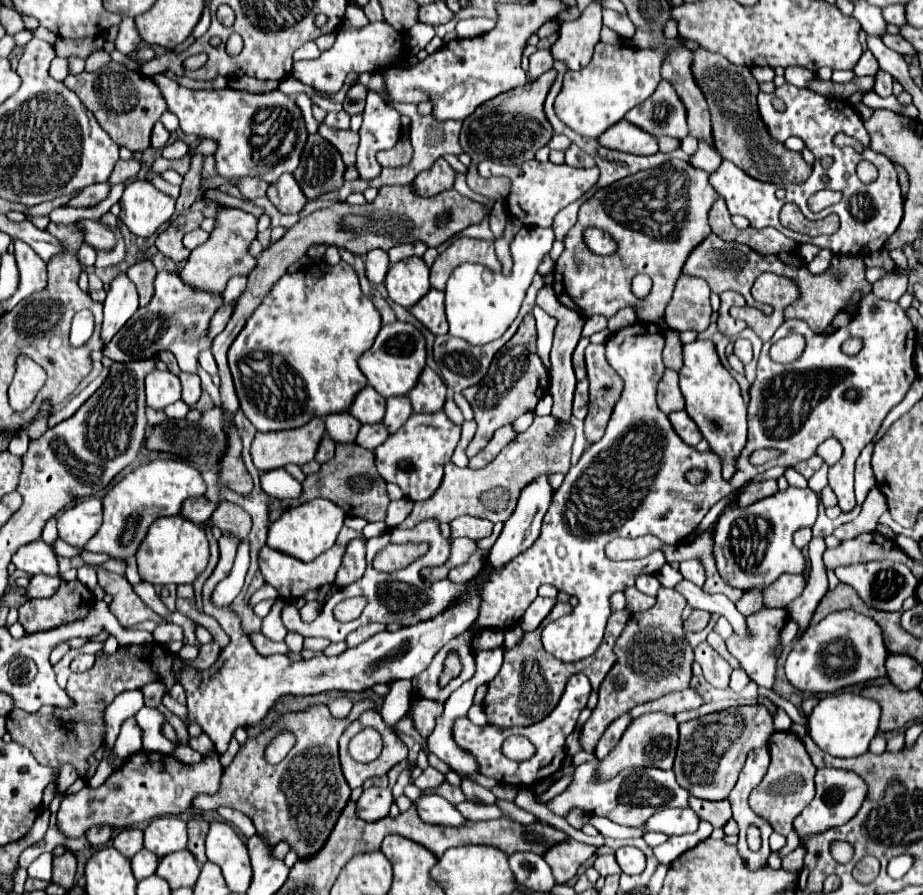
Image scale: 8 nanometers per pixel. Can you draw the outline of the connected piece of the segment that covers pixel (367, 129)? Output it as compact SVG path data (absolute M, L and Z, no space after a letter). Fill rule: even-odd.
M368 92L356 156L356 170L360 180L368 182L380 174L382 168L376 162L376 152L392 148L400 138L400 128L400 112L388 106L380 94Z

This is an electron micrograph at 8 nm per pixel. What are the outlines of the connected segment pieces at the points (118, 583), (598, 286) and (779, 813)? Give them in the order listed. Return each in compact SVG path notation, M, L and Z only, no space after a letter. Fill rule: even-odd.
M98 570L98 584L106 590L106 594L110 594L114 600L110 604L110 612L118 618L118 622L124 628L132 628L138 622L144 620L154 620L154 622L162 622L162 618L158 614L154 614L154 610L150 610L134 592L132 584L118 574L106 572L106 570Z
M676 158L664 162L662 166L622 178L612 186L600 188L588 202L580 206L578 222L568 230L564 238L566 248L554 266L554 282L552 282L558 300L564 306L568 306L570 300L570 308L584 318L590 318L594 314L610 318L624 306L635 306L638 308L638 320L656 322L660 316L664 316L666 302L672 296L674 282L678 280L690 250L696 246L696 242L702 242L702 238L710 234L708 210L716 200L718 192L712 186L708 186L708 174ZM588 228L600 228L606 234L610 234L612 240L616 242L616 252L612 256L596 256L584 242L584 232ZM636 274L648 274L652 278L652 289L644 300L636 300L636 296L630 290L630 282Z
M786 730L786 732L774 732L768 740L770 750L770 768L764 780L752 790L750 794L750 808L764 820L770 822L770 826L778 834L788 834L792 830L792 820L800 814L800 810L812 802L814 798L814 774L816 766L812 764L802 740Z

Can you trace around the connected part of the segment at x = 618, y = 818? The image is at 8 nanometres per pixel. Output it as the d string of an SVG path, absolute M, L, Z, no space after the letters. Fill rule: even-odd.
M595 759L576 767L572 783L561 794L548 800L546 806L556 816L563 818L566 818L572 808L580 808L586 814L604 816L622 826L642 826L654 812L664 810L666 802L670 808L688 808L690 794L676 782L672 770L628 768L610 780L600 780L593 774L597 765L599 765L599 760Z

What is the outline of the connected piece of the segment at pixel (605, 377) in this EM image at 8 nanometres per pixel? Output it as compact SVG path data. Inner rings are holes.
M590 344L586 348L586 368L590 382L590 412L584 420L584 434L588 444L604 436L612 410L622 394L622 378L612 370L604 356L604 344Z

